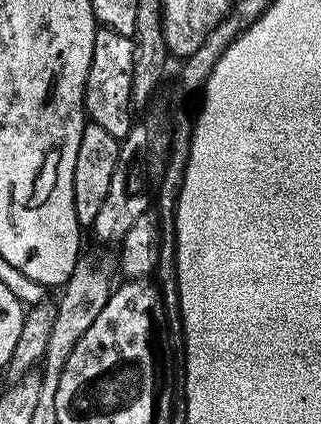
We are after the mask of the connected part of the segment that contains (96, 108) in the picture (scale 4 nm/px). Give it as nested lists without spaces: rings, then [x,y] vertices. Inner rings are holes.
[[[99,26],[95,29],[93,62],[89,66],[87,85],[83,91],[83,107],[90,123],[109,130],[109,134],[113,134],[113,138],[121,142],[130,134],[133,123],[131,91],[135,66],[135,42],[128,33],[126,36],[118,30],[123,31],[115,26]]]

